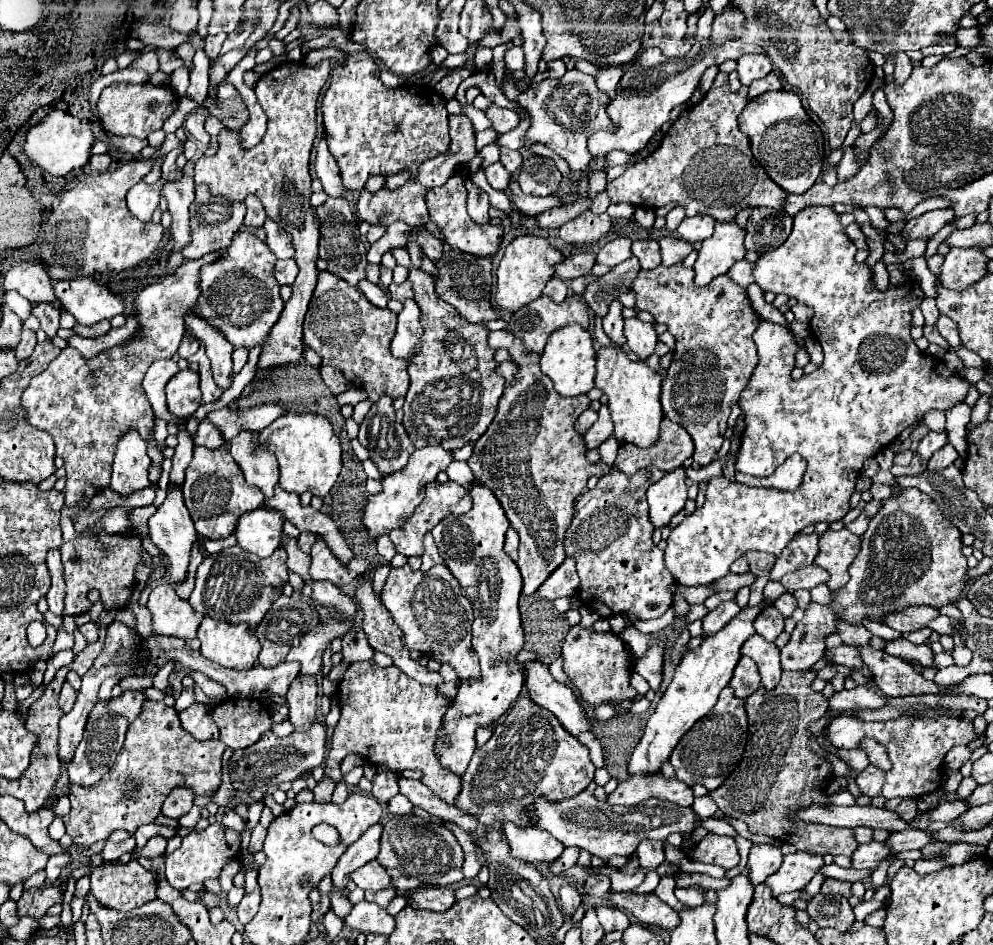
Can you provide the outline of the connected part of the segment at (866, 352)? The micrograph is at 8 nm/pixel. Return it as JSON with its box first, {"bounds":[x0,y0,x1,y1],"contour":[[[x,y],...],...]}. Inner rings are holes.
{"bounds":[664,206,970,584],"contour":[[[818,206],[798,212],[794,216],[794,228],[786,244],[758,258],[754,278],[764,292],[786,294],[814,308],[810,328],[822,344],[824,362],[810,376],[792,380],[790,372],[794,368],[794,356],[800,348],[784,326],[762,320],[754,332],[760,362],[754,370],[754,376],[750,378],[750,384],[740,396],[746,430],[742,434],[736,470],[764,478],[770,476],[780,464],[784,464],[784,460],[794,452],[800,452],[800,456],[808,462],[808,468],[802,476],[802,484],[794,492],[778,488],[750,488],[736,480],[728,480],[726,476],[712,478],[706,490],[704,506],[698,508],[692,516],[684,518],[668,538],[664,560],[678,584],[710,584],[718,578],[724,578],[730,570],[730,564],[744,556],[748,550],[760,550],[778,556],[786,544],[806,526],[818,522],[832,524],[842,520],[850,510],[850,496],[856,490],[856,478],[868,458],[874,458],[880,450],[884,450],[884,446],[892,444],[906,428],[920,424],[930,410],[946,412],[964,402],[970,384],[958,374],[950,372],[942,360],[918,350],[910,336],[910,314],[925,298],[918,282],[909,278],[904,286],[890,284],[886,292],[880,292],[874,284],[874,274],[868,264],[858,264],[854,254],[856,246],[850,242],[846,228],[840,224],[840,216],[830,206]]]}

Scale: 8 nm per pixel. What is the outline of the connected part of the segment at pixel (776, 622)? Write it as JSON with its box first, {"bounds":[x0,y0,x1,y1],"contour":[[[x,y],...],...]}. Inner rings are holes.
{"bounds":[754,608,784,642],"contour":[[[766,608],[754,622],[756,632],[768,640],[774,642],[784,632],[784,616],[776,608]]]}

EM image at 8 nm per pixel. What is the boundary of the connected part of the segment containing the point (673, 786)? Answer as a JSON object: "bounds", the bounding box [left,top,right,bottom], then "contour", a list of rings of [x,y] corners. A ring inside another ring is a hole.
{"bounds":[608,772,694,806],"contour":[[[660,772],[634,774],[626,782],[618,784],[618,788],[608,796],[608,804],[636,806],[648,798],[668,800],[678,806],[692,806],[694,792],[680,780],[666,778]]]}

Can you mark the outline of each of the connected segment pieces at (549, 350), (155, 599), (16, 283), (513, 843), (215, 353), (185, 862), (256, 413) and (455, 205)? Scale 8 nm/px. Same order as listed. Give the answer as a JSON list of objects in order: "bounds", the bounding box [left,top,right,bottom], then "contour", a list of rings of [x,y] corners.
[{"bounds":[540,324,596,398],"contour":[[[566,324],[554,330],[542,352],[540,368],[546,376],[552,378],[554,388],[560,396],[572,398],[572,396],[586,394],[588,390],[594,388],[594,376],[596,376],[596,350],[594,350],[592,334],[584,330],[580,324]]]},{"bounds":[146,586,202,640],"contour":[[[156,586],[146,602],[152,614],[152,628],[156,634],[176,636],[182,640],[196,638],[196,630],[202,622],[202,614],[182,600],[174,586]]]},{"bounds":[4,264,56,304],"contour":[[[18,264],[4,276],[4,290],[16,290],[32,304],[54,302],[56,294],[48,272],[40,264]]]},{"bounds":[502,820,562,864],"contour":[[[510,820],[502,824],[502,830],[510,840],[510,850],[514,852],[514,856],[520,856],[522,860],[538,864],[552,862],[560,856],[562,844],[554,840],[550,832],[542,832],[540,828],[520,828]]]},{"bounds":[184,316,232,390],"contour":[[[184,316],[186,318],[186,326],[192,328],[194,336],[206,346],[206,356],[212,362],[212,374],[214,374],[214,382],[226,390],[232,384],[232,344],[210,324],[206,324],[202,318],[198,316]]]},{"bounds":[166,824,240,890],"contour":[[[210,824],[204,832],[190,832],[184,836],[182,846],[166,856],[166,880],[176,890],[186,890],[190,884],[202,884],[206,878],[218,878],[224,864],[238,856],[238,850],[240,834],[222,824]]]},{"bounds":[206,402,286,442],"contour":[[[266,402],[266,404],[258,404],[258,406],[252,406],[252,408],[244,408],[244,410],[222,408],[222,410],[210,412],[206,420],[214,422],[216,428],[220,428],[222,436],[228,442],[244,430],[260,432],[260,430],[268,428],[272,424],[272,420],[280,418],[282,414],[286,414],[286,410],[278,408],[278,404],[274,404],[274,402]]]},{"bounds":[426,170,504,258],"contour":[[[458,170],[448,184],[444,184],[442,188],[434,188],[426,194],[426,204],[430,210],[430,220],[436,222],[442,230],[442,234],[446,236],[446,242],[452,248],[458,248],[462,252],[468,252],[472,256],[480,256],[480,258],[492,258],[500,244],[502,244],[502,234],[504,228],[502,226],[494,226],[494,224],[474,224],[474,220],[468,216],[466,212],[466,188],[464,188],[464,180],[466,180],[466,172]]]}]

